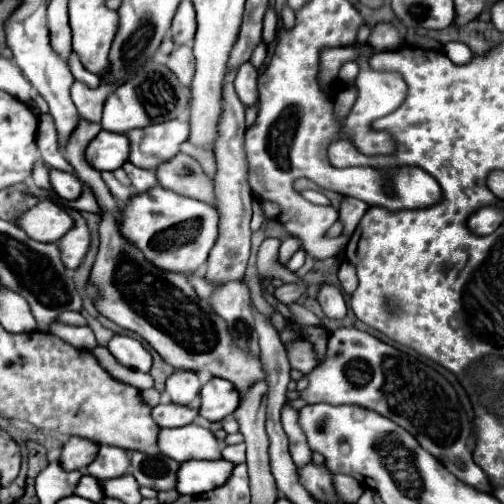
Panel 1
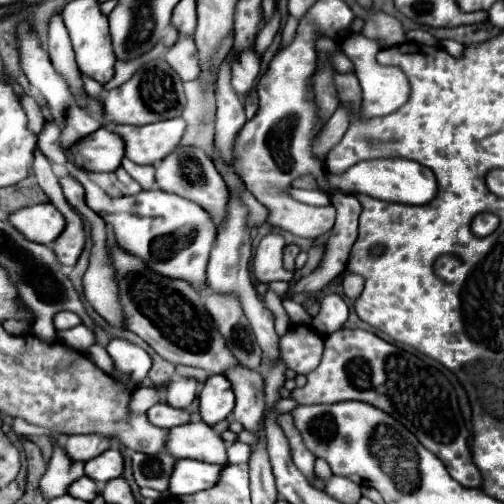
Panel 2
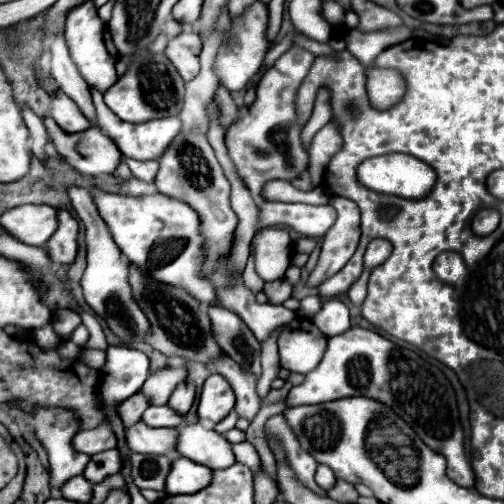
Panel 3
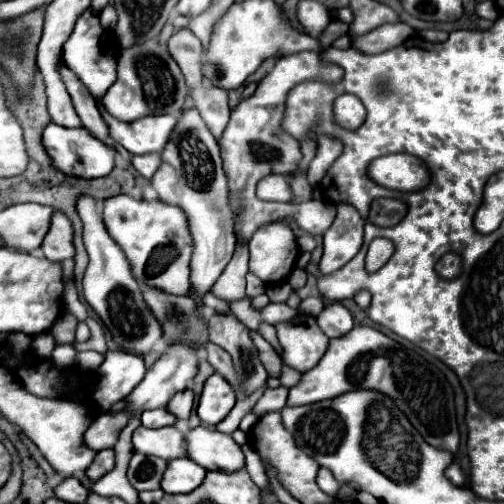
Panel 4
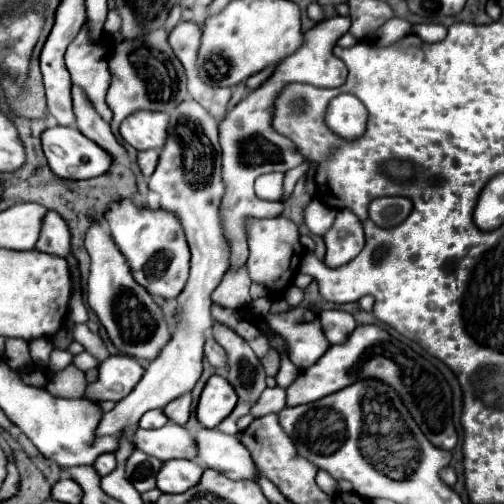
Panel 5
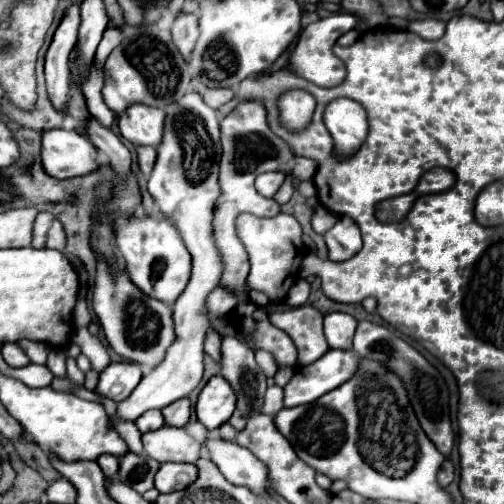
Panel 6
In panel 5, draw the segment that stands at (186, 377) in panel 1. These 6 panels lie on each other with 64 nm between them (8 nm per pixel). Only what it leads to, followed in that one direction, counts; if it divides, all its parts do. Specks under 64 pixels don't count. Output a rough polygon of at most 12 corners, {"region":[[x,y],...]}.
{"region":[[184,394],[164,408],[176,424],[186,424],[192,396]]}

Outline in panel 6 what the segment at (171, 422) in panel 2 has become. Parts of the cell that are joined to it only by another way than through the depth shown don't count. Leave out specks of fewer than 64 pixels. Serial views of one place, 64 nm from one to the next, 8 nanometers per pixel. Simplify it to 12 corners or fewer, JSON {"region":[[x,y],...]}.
{"region":[[148,410],[138,420],[140,432],[158,430],[164,426],[160,410]]}

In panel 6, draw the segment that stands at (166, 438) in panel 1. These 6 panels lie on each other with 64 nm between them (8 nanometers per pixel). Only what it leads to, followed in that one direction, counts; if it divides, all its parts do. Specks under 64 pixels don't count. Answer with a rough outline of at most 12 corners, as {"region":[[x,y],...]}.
{"region":[[206,438],[208,458],[224,478],[256,494],[268,488],[264,464],[248,448]]}

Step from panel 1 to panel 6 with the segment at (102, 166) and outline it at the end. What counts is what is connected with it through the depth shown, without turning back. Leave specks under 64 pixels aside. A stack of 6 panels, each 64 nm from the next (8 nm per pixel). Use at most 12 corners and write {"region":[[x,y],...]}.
{"region":[[76,130],[42,134],[42,164],[54,174],[100,168],[98,148]]}

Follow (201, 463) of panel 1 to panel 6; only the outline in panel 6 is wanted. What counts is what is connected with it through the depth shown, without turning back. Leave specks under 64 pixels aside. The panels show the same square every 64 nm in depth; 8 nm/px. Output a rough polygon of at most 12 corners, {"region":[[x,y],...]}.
{"region":[[166,462],[156,474],[160,492],[184,490],[198,478],[196,464]]}

